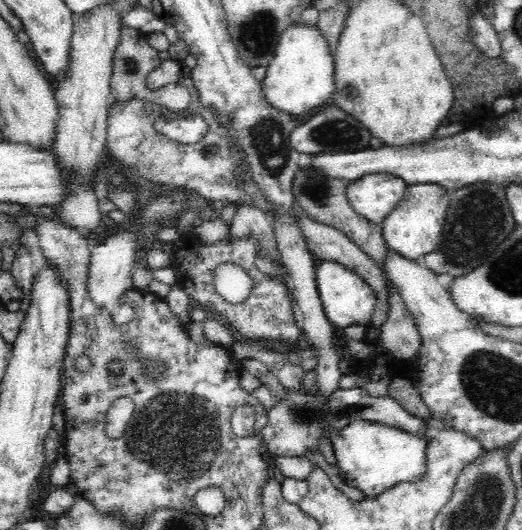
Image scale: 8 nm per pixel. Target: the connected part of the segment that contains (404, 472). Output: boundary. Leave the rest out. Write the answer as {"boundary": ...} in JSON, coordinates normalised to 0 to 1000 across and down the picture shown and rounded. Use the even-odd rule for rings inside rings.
{"boundary":[[[676,791],[644,813],[636,828],[644,875],[657,908],[692,925],[701,940],[720,940],[762,909],[797,909],[816,891],[814,849],[820,832],[759,806],[705,791]]]}

